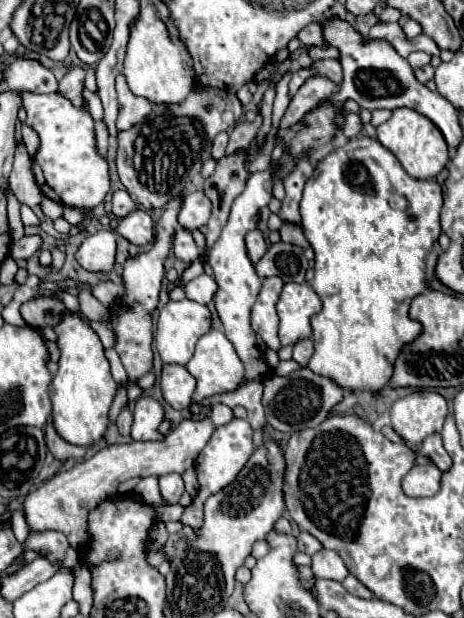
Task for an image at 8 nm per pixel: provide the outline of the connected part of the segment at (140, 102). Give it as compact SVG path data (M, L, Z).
M123 74L117 76L117 98L119 98L119 118L117 128L125 130L137 124L137 120L143 120L151 112L151 102L143 96L135 96Z

